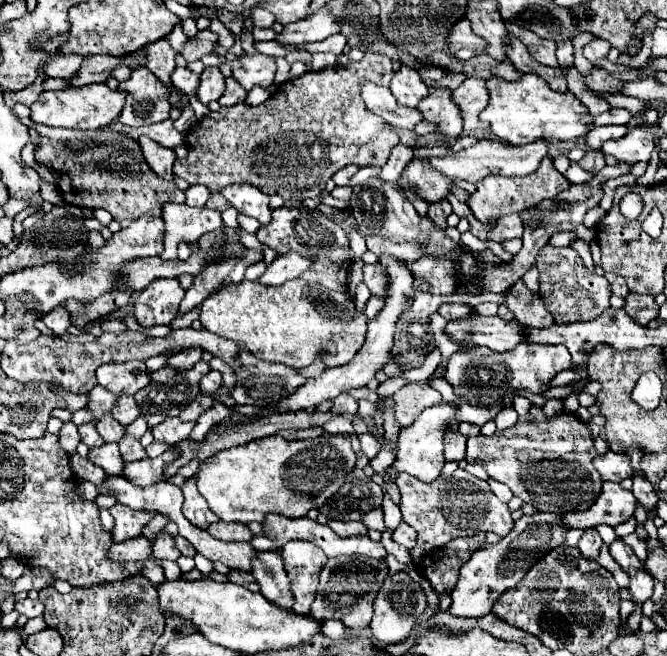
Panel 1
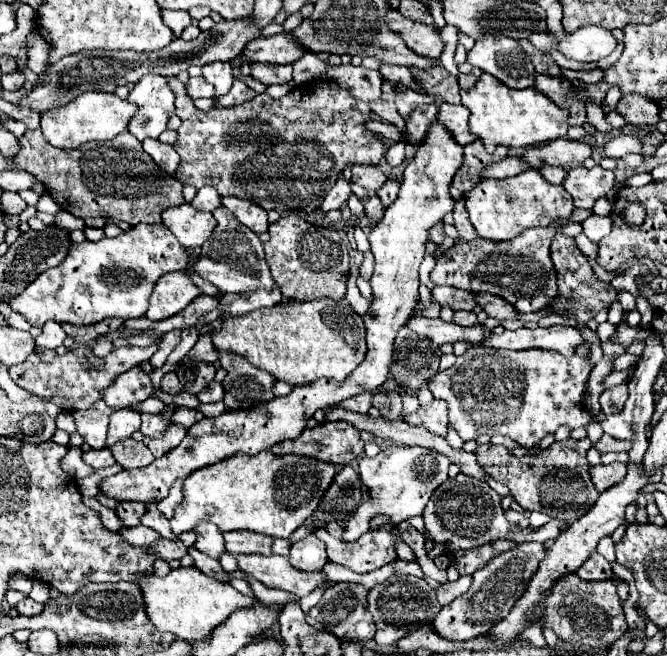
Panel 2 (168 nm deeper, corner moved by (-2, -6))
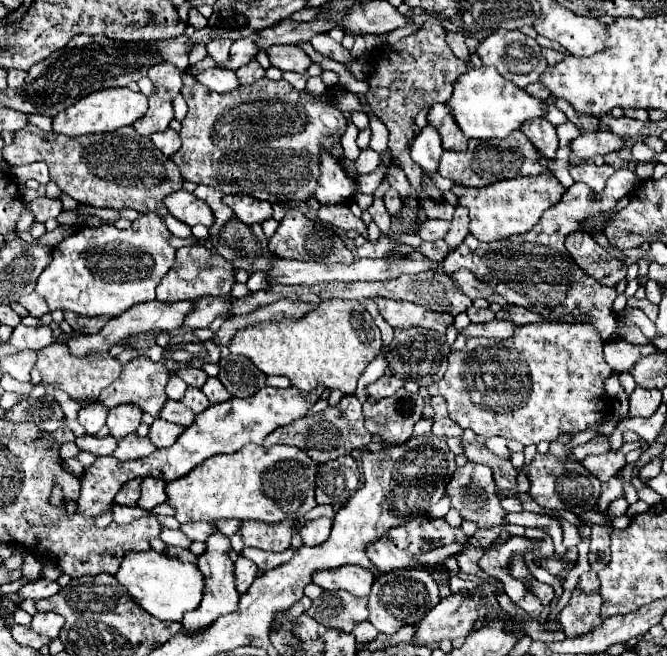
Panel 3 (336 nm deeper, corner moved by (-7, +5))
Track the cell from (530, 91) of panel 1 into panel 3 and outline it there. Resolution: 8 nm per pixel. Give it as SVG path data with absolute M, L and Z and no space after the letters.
M494 67L470 69L458 77L446 105L450 107L450 113L466 139L502 139L514 129L520 129L526 119L544 115L540 99L528 95L524 89L518 89L512 81L506 81Z

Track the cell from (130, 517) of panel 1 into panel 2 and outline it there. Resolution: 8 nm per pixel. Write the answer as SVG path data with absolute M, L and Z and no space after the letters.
M121 502L121 504L115 508L121 524L123 524L123 526L129 526L129 528L139 526L139 518L145 514L145 510L147 510L145 504L137 504L137 502Z

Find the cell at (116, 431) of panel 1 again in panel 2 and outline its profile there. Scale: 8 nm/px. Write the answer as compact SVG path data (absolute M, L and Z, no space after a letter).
M133 438L119 440L109 450L115 456L117 464L121 464L125 470L143 468L143 466L149 466L149 462L155 460L153 454L149 452L149 448L143 442L135 442Z

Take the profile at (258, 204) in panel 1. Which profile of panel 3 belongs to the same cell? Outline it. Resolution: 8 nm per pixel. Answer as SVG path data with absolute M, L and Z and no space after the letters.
M238 193L238 195L224 195L222 201L246 225L262 223L264 219L272 217L272 205L268 201L260 201L260 199L254 199L250 195L242 195L242 193Z

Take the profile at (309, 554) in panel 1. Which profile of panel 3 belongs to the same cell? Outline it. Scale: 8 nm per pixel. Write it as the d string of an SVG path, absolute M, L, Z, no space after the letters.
M320 517L320 519L306 521L300 527L300 535L304 539L304 545L314 547L314 545L320 545L322 541L326 541L326 537L330 535L330 529L332 529L332 519Z

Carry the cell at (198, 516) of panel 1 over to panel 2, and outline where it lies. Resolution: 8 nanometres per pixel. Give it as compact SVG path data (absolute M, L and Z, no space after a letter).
M199 522L197 528L193 528L195 536L197 536L197 542L195 546L207 554L207 556L213 556L213 558L219 558L223 552L225 552L225 546L223 546L223 536L221 536L221 530L213 524L213 522Z

